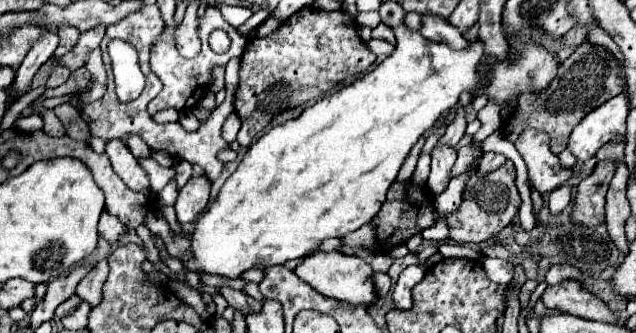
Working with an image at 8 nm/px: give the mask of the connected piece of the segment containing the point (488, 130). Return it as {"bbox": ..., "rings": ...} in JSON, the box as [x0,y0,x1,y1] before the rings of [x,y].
{"bbox":[472,100,502,142],"rings":[[[492,100],[492,102],[488,102],[488,104],[478,112],[478,118],[480,118],[480,122],[482,122],[482,128],[472,136],[472,142],[482,142],[486,136],[490,136],[496,128],[502,126],[500,110],[502,110],[502,106]]]}

